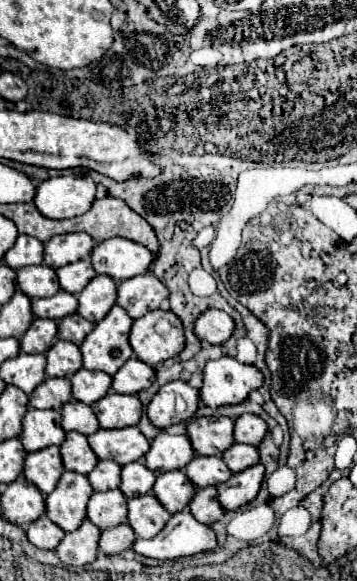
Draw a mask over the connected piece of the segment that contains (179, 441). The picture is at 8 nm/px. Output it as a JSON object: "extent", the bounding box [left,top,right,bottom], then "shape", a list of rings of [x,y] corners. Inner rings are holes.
{"extent":[143,431,195,473],"shape":[[[161,431],[151,441],[151,447],[145,453],[143,461],[151,471],[163,473],[171,469],[183,469],[193,457],[195,457],[195,451],[185,435],[169,435]]]}

